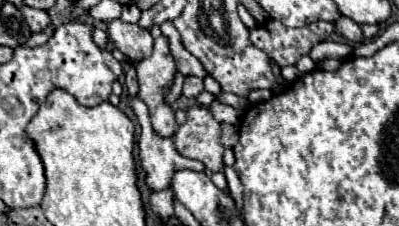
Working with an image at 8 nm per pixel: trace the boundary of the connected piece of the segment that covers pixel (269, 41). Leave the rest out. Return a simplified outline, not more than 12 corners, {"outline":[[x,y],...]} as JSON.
{"outline":[[268,20],[250,40],[276,64],[300,56],[334,32],[330,22],[288,28]]}

